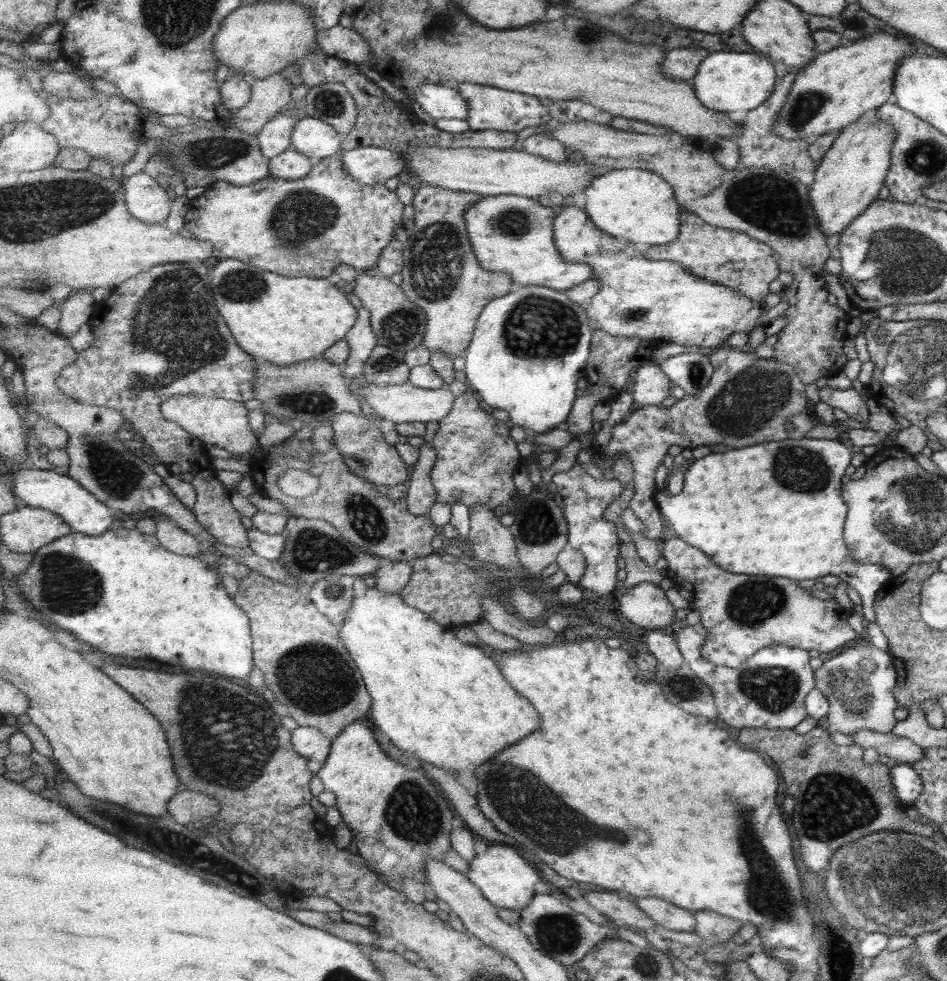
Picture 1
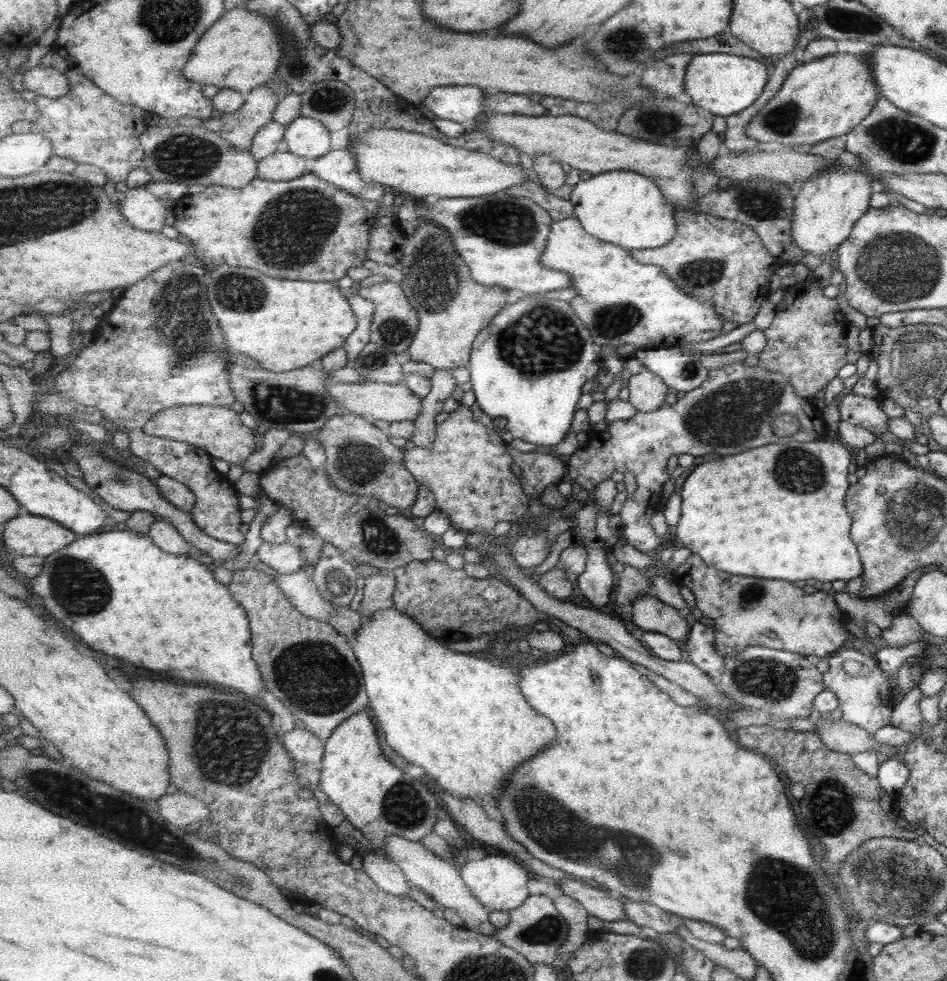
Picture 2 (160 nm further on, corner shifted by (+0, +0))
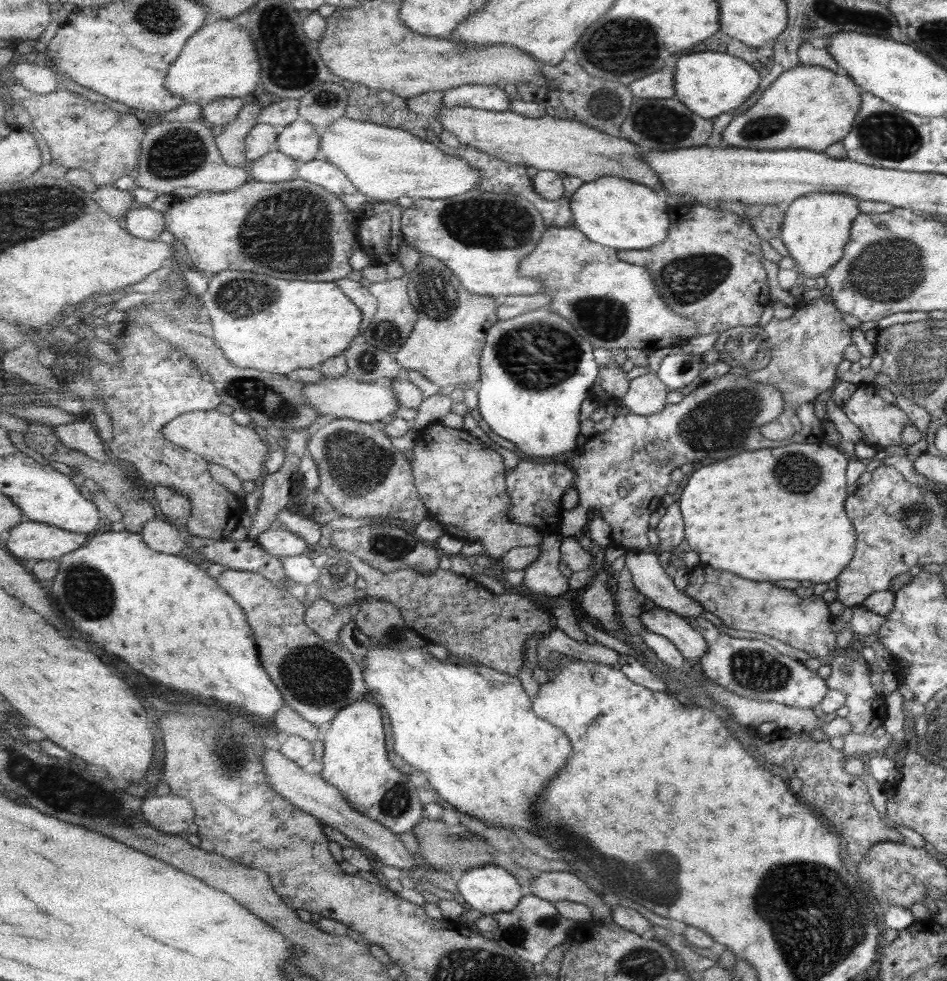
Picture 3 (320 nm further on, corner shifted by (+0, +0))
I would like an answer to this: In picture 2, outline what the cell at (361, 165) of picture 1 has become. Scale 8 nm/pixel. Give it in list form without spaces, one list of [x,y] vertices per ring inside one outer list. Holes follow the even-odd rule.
[[[348,147],[332,150],[331,153],[319,157],[309,172],[365,200],[381,200],[387,191],[382,184],[369,184],[361,178],[355,153]]]

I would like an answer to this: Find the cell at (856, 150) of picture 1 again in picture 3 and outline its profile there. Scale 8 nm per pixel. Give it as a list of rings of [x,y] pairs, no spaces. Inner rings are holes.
[[[819,191],[800,196],[787,206],[784,222],[780,226],[779,240],[785,245],[788,256],[795,261],[796,270],[815,280],[841,259],[851,222],[860,214],[857,210],[858,202],[848,194]]]

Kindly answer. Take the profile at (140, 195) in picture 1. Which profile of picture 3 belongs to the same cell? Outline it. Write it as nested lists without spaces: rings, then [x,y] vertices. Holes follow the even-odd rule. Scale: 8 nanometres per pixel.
[[[135,204],[124,217],[125,228],[137,238],[159,241],[161,232],[166,230],[164,213],[146,204]]]

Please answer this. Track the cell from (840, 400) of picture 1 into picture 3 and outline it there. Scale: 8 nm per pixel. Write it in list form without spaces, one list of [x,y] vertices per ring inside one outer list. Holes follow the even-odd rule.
[[[859,384],[845,402],[840,404],[843,414],[864,434],[867,444],[902,445],[901,429],[908,424],[905,413],[895,404],[884,402],[873,384]]]

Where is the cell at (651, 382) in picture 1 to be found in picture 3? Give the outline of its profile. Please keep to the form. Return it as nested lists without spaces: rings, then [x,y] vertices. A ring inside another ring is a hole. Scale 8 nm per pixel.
[[[649,371],[630,381],[630,389],[621,402],[635,414],[653,415],[668,405],[667,392],[670,390],[657,373]]]

